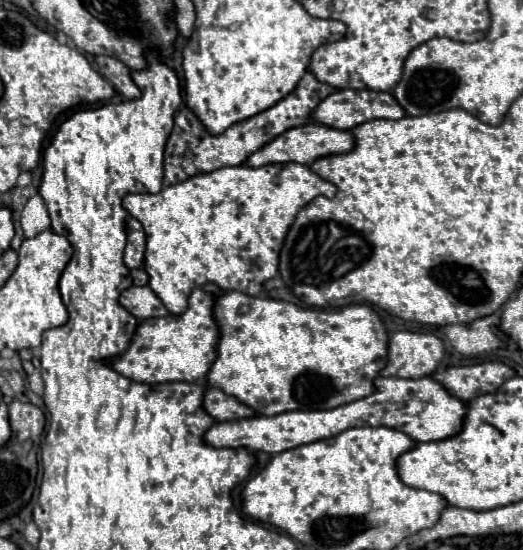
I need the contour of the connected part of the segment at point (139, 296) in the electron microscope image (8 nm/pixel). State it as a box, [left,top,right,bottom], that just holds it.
[119,286,169,320]

